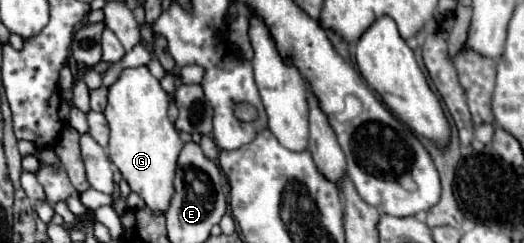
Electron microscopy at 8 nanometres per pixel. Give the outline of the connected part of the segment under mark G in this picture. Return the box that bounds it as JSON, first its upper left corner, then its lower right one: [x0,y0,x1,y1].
[103,65,183,213]

